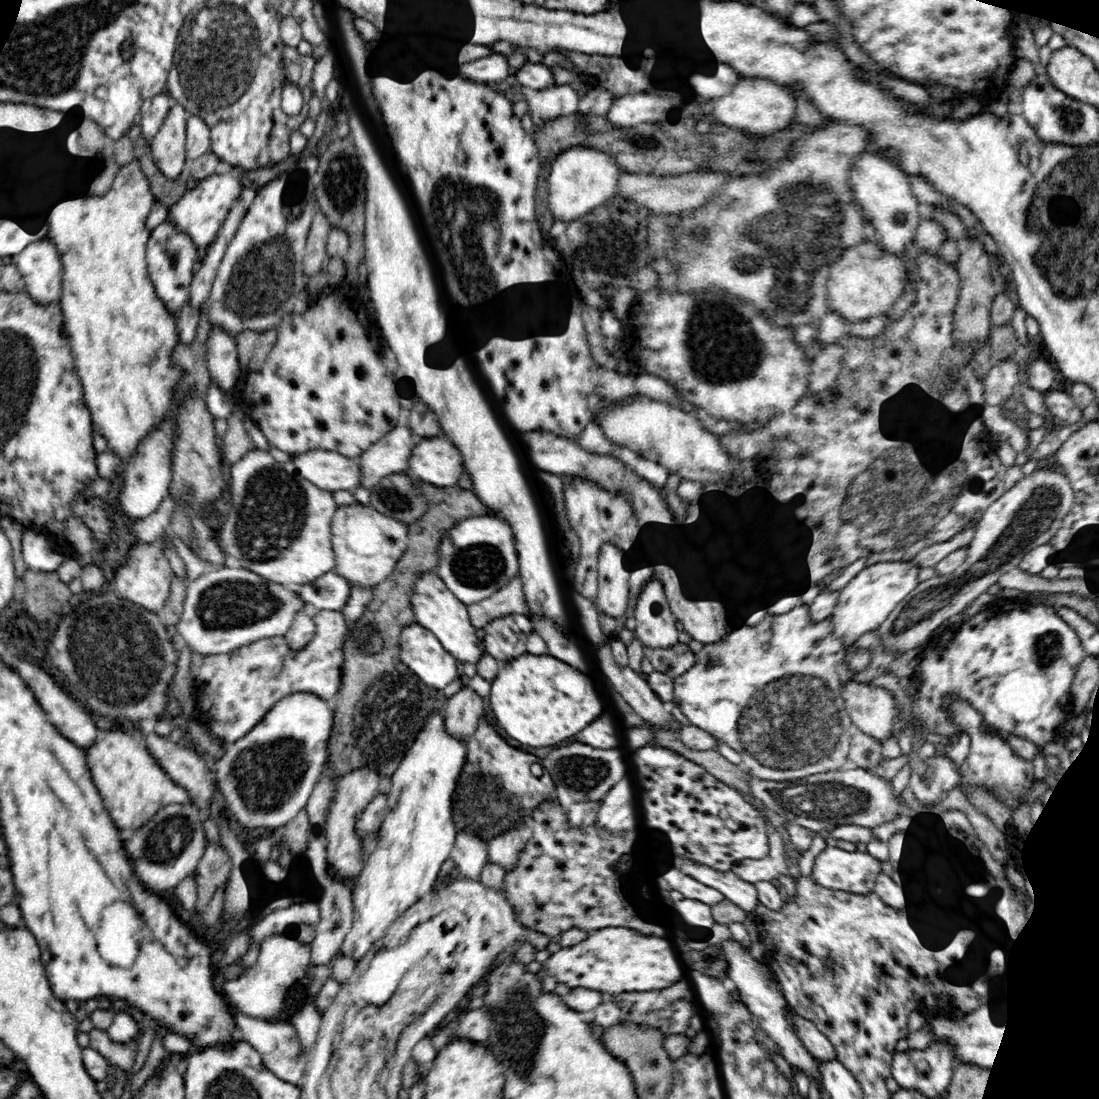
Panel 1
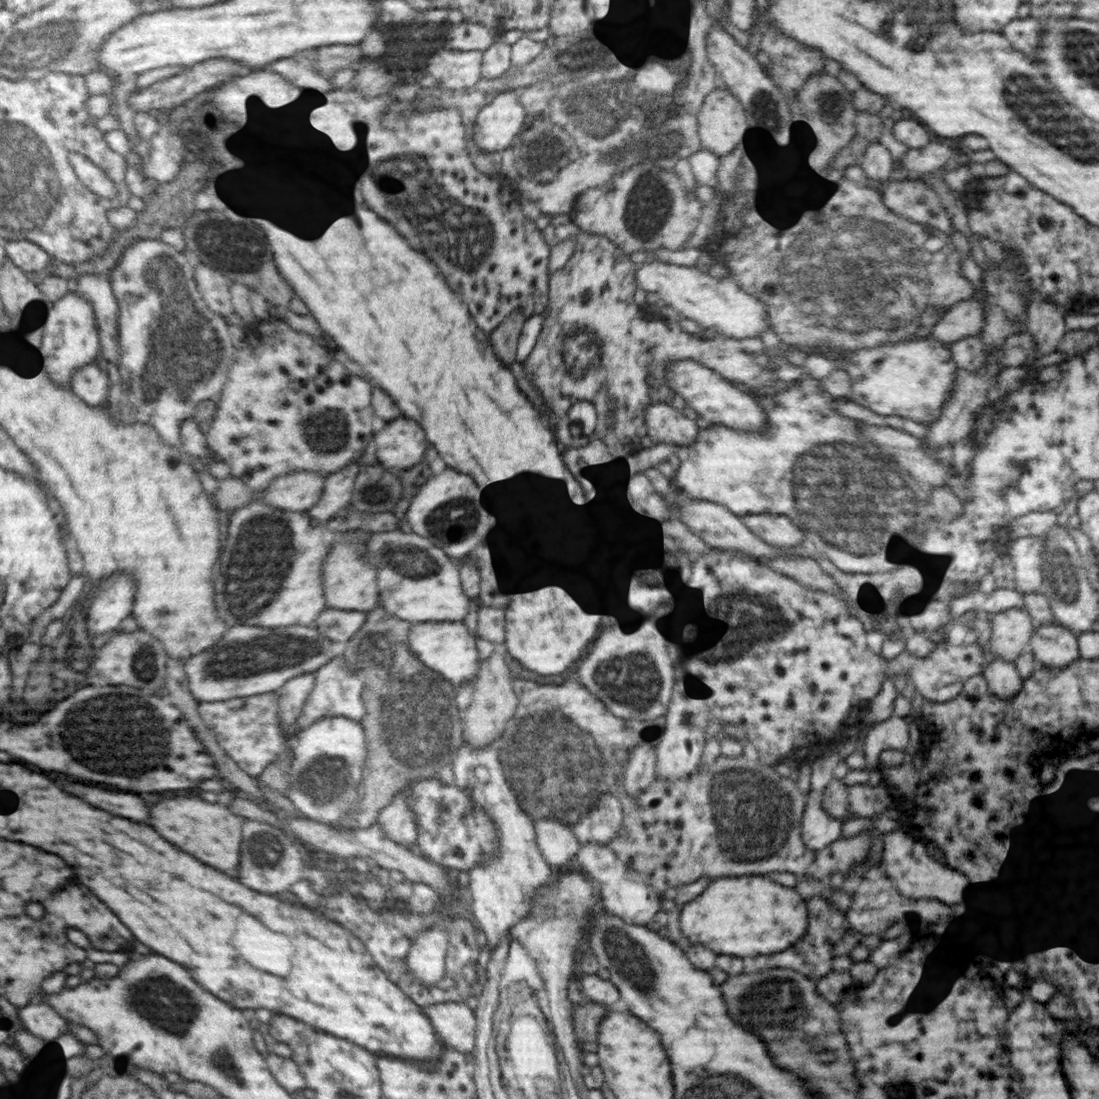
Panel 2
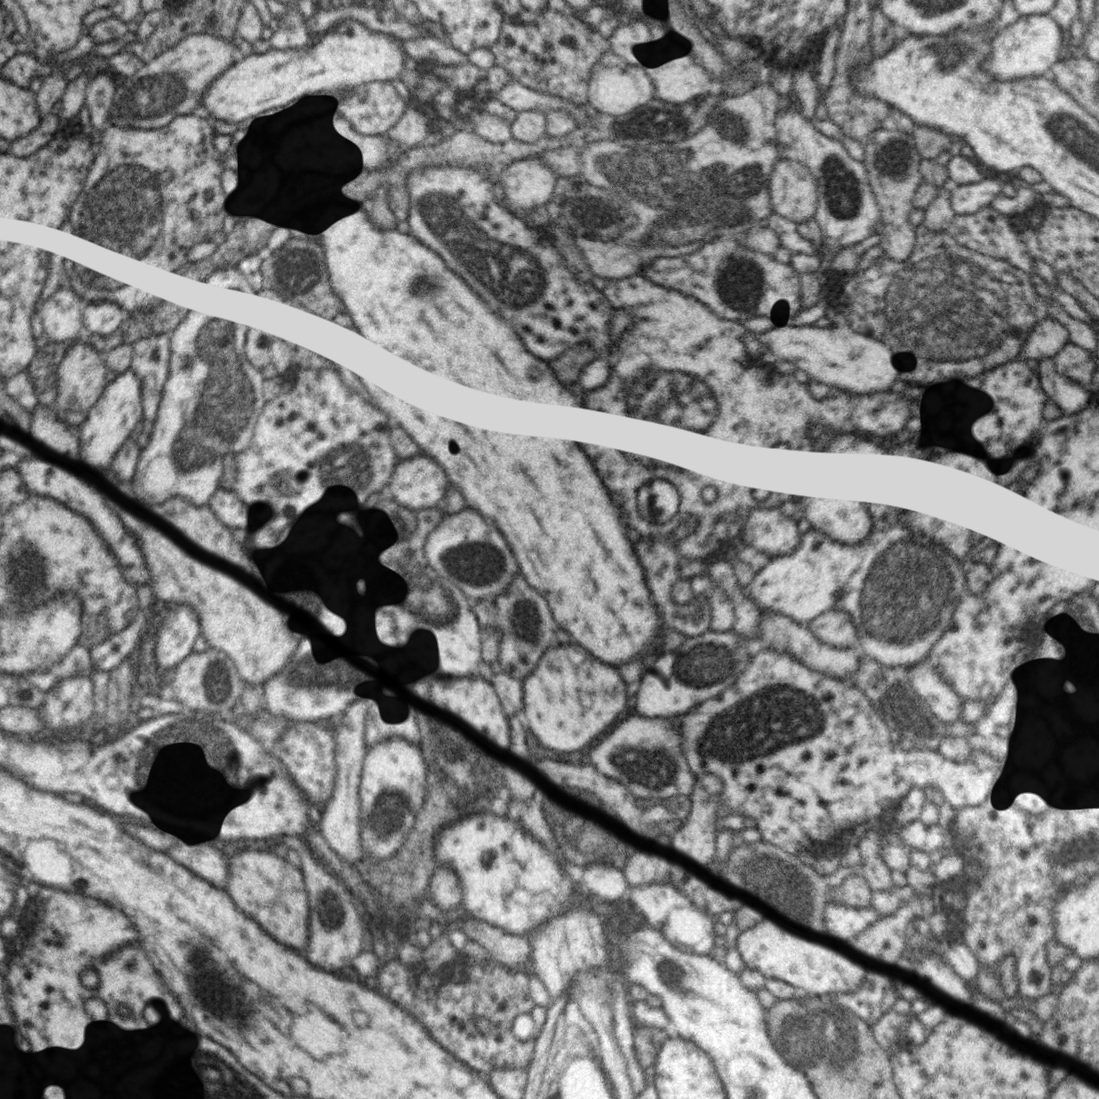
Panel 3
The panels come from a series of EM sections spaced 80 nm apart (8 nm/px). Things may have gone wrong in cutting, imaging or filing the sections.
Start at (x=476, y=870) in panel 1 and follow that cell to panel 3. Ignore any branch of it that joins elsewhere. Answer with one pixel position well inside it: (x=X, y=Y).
(x=608, y=883)

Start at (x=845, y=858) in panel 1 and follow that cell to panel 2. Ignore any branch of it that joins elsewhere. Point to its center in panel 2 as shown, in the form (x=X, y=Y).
(x=785, y=661)

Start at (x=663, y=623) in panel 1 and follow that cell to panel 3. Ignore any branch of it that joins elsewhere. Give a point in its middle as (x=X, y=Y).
(x=764, y=528)

